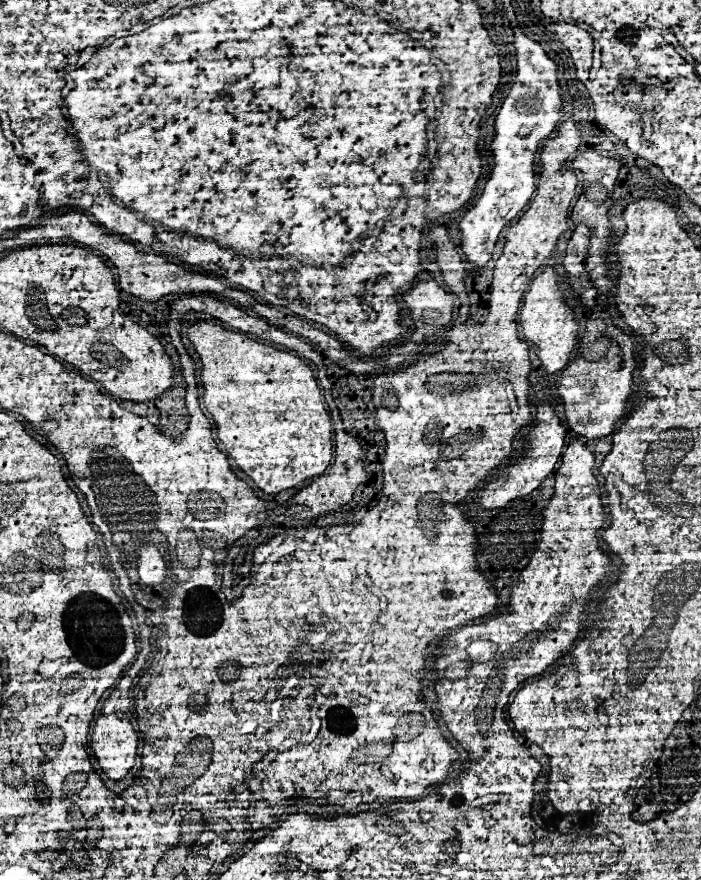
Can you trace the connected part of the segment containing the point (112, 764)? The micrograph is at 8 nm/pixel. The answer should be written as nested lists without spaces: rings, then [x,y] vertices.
[[[129,689],[112,691],[105,700],[100,716],[94,724],[94,734],[92,734],[92,750],[94,750],[94,758],[98,760],[100,768],[106,772],[106,776],[110,780],[122,780],[138,754],[138,736],[136,730],[131,724],[132,713],[130,711],[131,702],[129,699]]]

